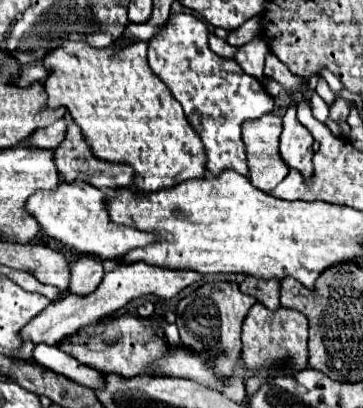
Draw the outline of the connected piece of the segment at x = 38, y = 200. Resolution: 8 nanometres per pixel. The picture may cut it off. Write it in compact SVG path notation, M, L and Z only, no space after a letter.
M63 180L53 191L37 191L35 195L31 195L25 207L27 213L37 219L43 233L61 241L67 247L99 255L101 259L117 259L135 247L145 247L155 241L155 235L151 233L111 223L105 209L107 193L103 189L95 189L89 183L83 183L83 201L79 199L81 199L81 183L79 181L67 183Z

